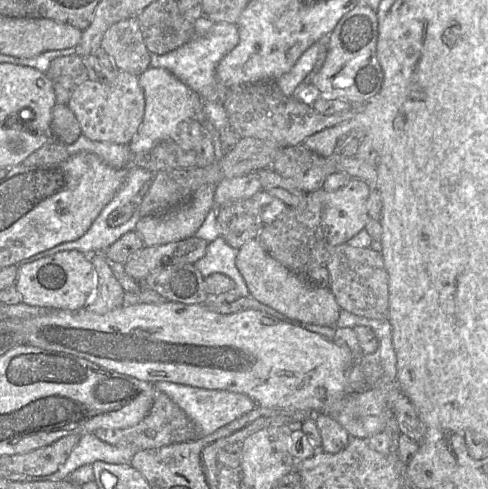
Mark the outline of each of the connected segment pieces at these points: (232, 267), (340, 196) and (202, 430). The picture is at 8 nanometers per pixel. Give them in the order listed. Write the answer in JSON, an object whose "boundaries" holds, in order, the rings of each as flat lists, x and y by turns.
{"boundaries":[[[218,237,208,244,205,255,194,266,204,278,214,273,225,274,234,281,239,298,249,297,246,282,235,264,238,252,223,237]],[[350,178,339,190,321,188,309,192,304,203,288,207,273,222,264,225,257,239,268,254,288,270,313,284,329,288,328,264,335,248,365,229,370,218,367,202,371,186,358,178]],[[169,381,154,383,158,391,172,399,198,426,198,437,205,437,219,428,240,418,256,407,256,403,247,395,226,390,210,390,177,384]]]}

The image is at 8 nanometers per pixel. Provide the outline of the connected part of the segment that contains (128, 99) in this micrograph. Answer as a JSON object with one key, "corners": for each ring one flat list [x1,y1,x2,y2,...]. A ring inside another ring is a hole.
{"corners":[[118,71,117,78,111,83,87,79,74,89,67,105,78,120,81,133,87,138,100,142,128,144,134,138,142,123,145,111,145,97,138,76,126,71]]}

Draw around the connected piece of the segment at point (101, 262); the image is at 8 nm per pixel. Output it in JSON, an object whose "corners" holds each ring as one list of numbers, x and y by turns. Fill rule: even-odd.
{"corners":[[94,253,91,261,96,271,96,293,88,296,87,309,96,314,106,314,124,304,125,291,104,253]]}

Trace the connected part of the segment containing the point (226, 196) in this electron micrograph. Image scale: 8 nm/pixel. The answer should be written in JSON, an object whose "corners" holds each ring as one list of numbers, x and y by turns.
{"corners":[[257,172,224,179,216,186,214,204,218,207,227,202,252,198,261,190,262,186]]}

